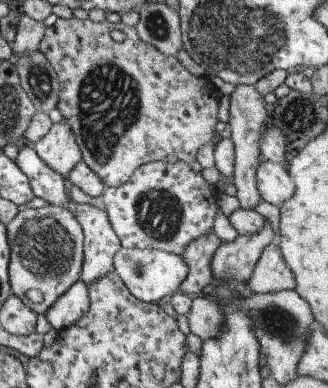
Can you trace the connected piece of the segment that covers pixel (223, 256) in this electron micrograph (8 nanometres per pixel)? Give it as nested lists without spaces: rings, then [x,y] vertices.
[[[264,219],[264,225],[258,233],[238,236],[232,243],[217,247],[209,263],[213,282],[249,280],[264,247],[275,242],[268,224]]]

